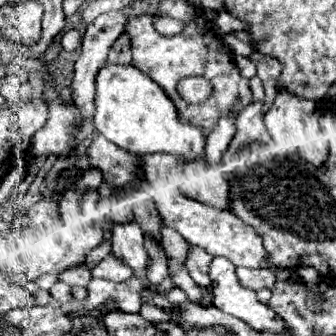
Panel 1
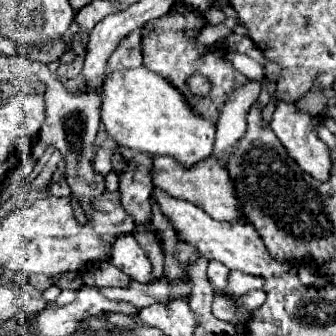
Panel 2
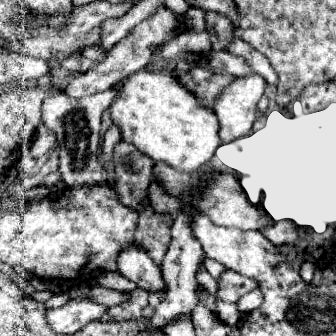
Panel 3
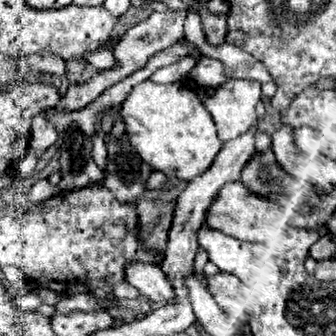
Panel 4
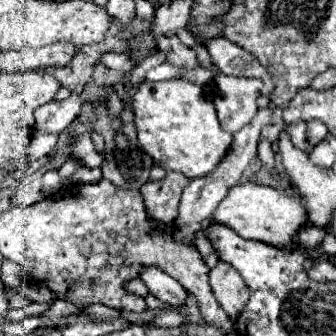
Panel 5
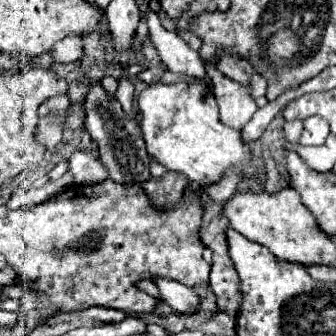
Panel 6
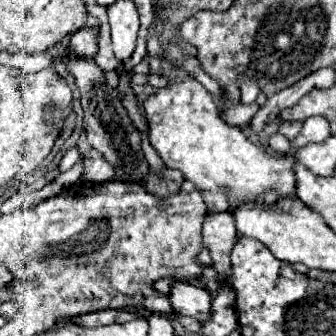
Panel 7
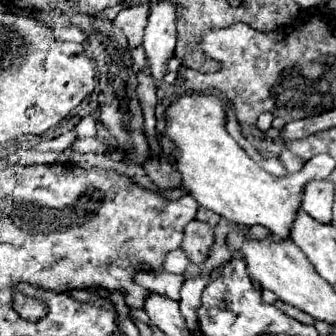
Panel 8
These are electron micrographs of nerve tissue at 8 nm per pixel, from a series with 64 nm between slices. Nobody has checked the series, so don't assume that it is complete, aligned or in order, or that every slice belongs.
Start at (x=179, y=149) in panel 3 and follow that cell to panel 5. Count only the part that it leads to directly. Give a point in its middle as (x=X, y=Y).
(x=177, y=121)

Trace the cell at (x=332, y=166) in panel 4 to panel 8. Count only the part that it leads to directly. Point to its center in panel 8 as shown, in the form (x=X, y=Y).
(x=321, y=244)

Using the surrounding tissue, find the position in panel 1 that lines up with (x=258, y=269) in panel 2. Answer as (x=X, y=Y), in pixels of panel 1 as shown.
(x=263, y=267)

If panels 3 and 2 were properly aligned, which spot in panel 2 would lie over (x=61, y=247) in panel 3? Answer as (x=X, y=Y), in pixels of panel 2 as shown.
(x=61, y=247)

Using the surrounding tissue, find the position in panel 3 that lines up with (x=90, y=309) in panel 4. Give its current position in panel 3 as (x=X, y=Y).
(x=92, y=305)

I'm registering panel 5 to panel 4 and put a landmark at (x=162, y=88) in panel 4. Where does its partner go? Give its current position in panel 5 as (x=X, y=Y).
(x=164, y=84)

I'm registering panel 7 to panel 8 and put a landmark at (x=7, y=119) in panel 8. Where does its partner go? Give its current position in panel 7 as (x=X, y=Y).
(x=0, y=161)

